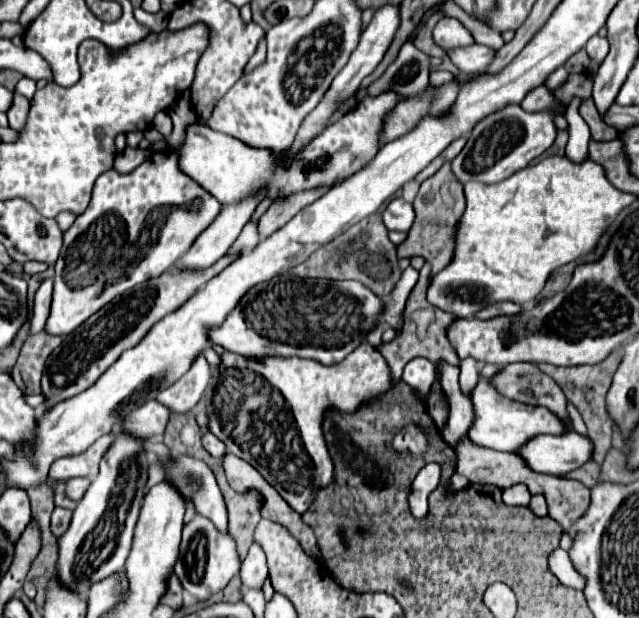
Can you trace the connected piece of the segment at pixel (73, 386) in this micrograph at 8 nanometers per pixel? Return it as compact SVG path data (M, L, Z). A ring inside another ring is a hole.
M221 257L205 271L177 271L177 267L171 267L171 271L137 285L135 289L113 299L95 315L91 315L83 325L69 333L63 343L49 355L41 381L43 395L47 397L45 407L49 409L59 401L89 389L99 379L99 375L119 359L125 349L137 345L159 319L163 319L173 309L181 307L205 281L223 271L223 267L229 265L233 259L235 257Z

